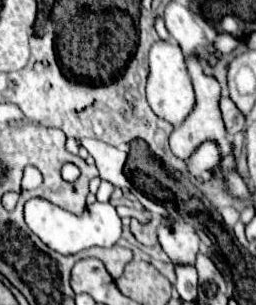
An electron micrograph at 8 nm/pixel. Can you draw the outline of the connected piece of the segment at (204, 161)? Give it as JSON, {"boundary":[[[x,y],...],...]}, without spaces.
{"boundary":[[[205,142],[201,144],[195,154],[191,156],[191,160],[187,162],[191,174],[199,180],[205,180],[211,176],[211,172],[215,170],[215,166],[219,164],[221,156],[219,156],[219,148],[213,142]]]}

